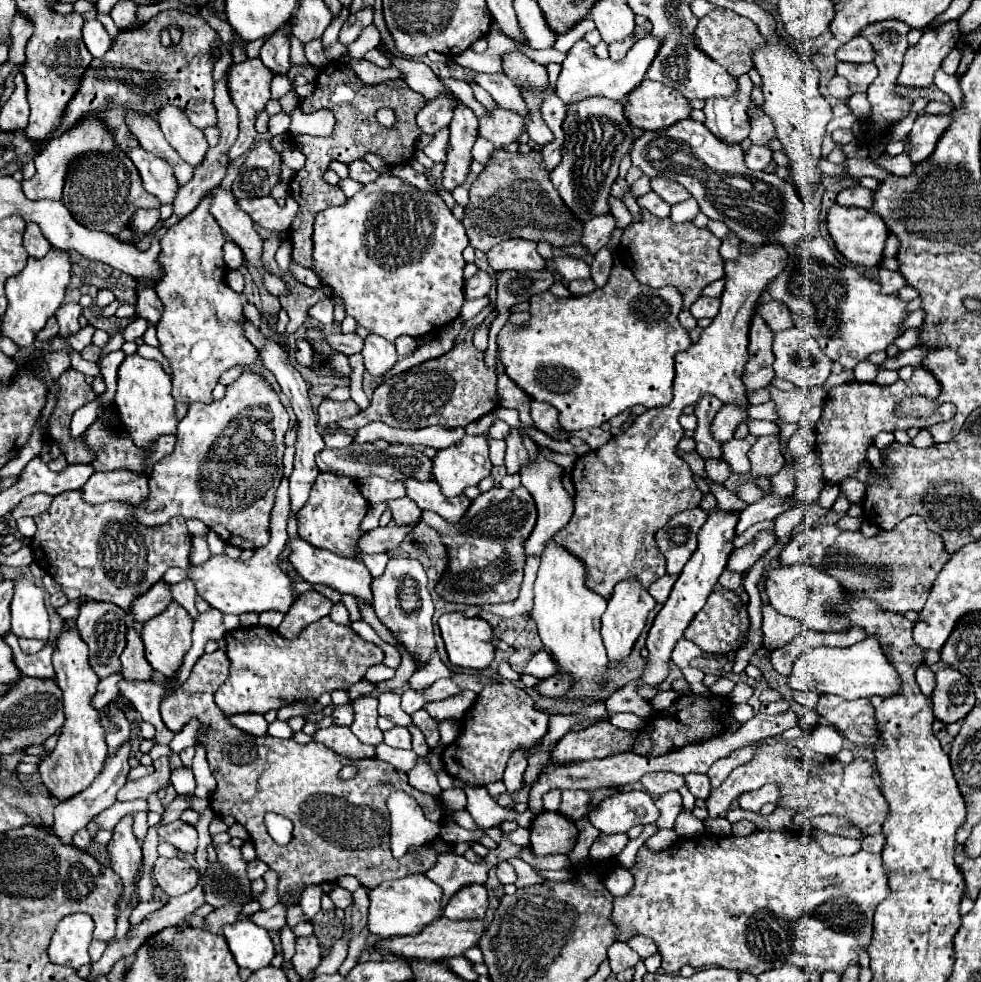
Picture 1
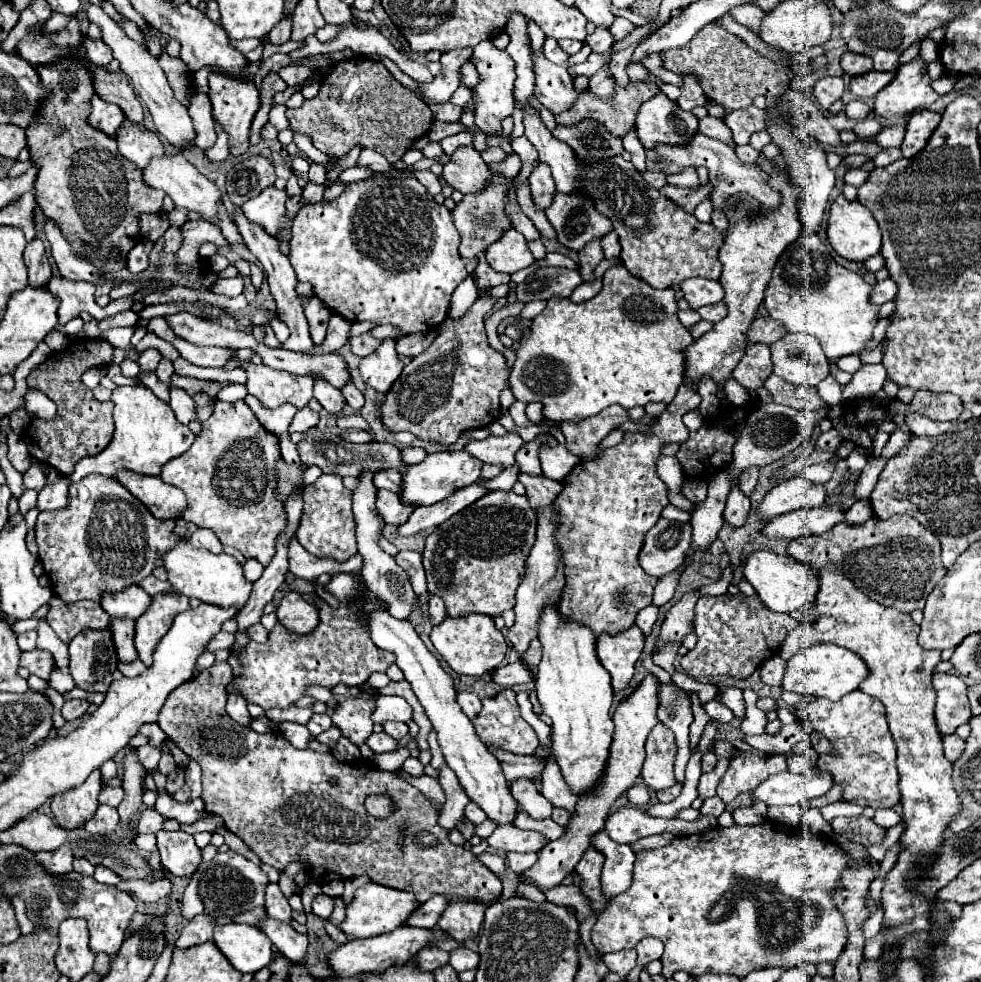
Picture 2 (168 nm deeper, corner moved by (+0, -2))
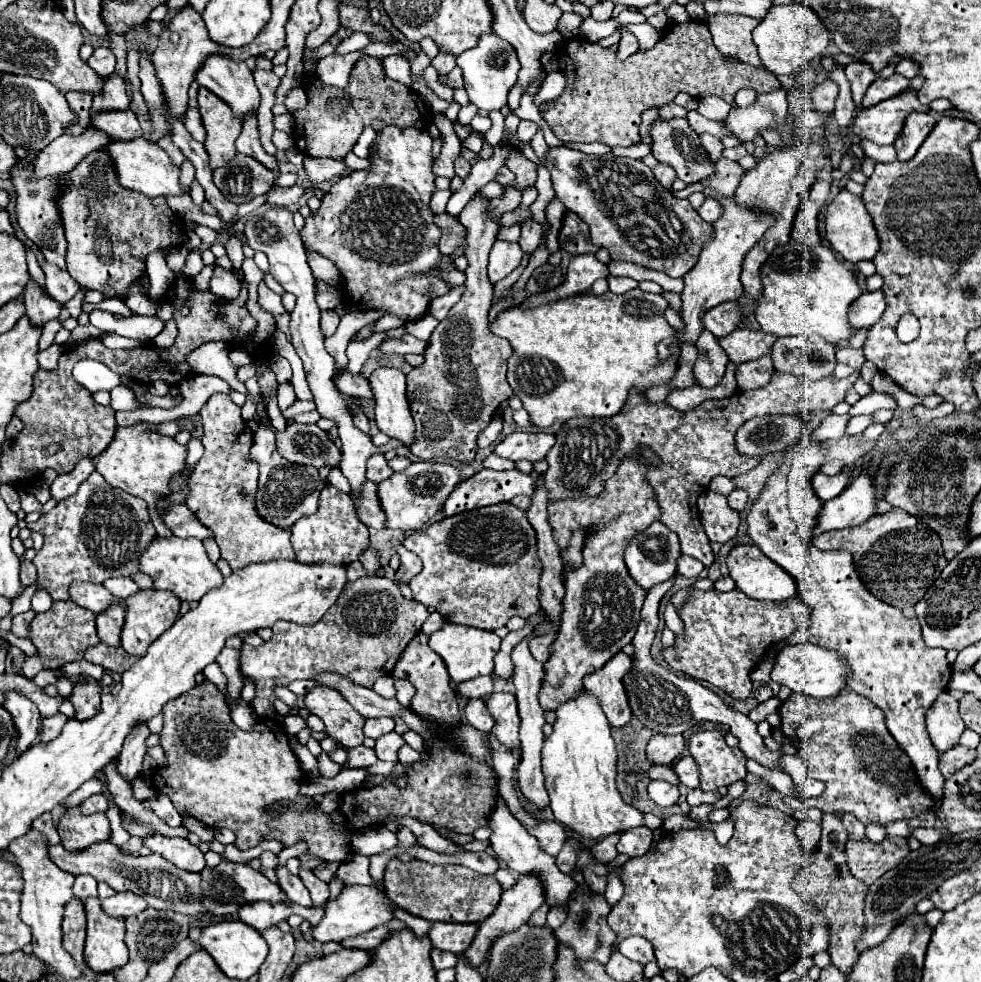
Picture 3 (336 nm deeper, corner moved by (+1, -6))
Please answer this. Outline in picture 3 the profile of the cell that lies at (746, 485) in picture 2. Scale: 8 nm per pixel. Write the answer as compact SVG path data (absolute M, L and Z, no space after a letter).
M735 489L727 499L729 499L729 507L731 507L731 509L735 509L735 511L743 511L745 505L747 505L749 495L747 495L747 491L743 491L743 489Z

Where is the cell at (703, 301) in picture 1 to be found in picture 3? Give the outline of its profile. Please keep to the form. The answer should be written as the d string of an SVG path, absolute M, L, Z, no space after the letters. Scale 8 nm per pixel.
M727 301L723 305L717 305L709 311L705 311L701 317L701 323L707 331L711 331L715 337L729 335L739 325L739 305L735 301Z

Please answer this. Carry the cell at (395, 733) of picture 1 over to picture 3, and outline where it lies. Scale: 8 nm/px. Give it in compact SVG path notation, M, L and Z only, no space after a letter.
M359 745L359 747L353 747L349 749L349 761L347 765L351 769L361 769L361 767L369 767L377 761L377 755L375 755L375 749L371 747L365 747L365 745Z

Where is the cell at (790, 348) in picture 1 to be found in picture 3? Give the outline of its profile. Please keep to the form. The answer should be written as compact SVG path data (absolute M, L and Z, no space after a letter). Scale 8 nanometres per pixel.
M819 335L779 337L773 345L771 359L777 371L807 381L827 379L835 369L835 349Z

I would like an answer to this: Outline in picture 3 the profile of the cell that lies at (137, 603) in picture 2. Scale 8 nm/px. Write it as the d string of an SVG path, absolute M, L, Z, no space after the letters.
M73 583L71 601L75 601L77 605L81 605L93 613L103 613L113 605L127 607L125 599L113 595L109 589L105 589L103 585L95 585L95 583Z

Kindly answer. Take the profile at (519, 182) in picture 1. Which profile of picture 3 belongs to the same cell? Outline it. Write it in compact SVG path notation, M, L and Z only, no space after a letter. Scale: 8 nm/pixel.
M449 213L435 215L435 223L443 229L443 235L439 239L439 251L443 251L445 257L449 257L457 247L465 251L467 247L467 229L461 225L461 221Z

